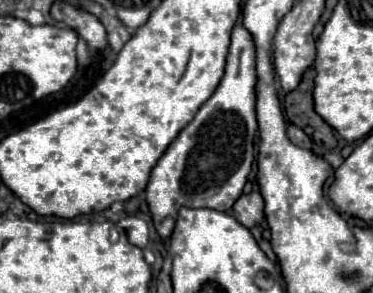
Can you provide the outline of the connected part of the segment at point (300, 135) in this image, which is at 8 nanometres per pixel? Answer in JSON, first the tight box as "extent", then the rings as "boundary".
{"extent":[288,124,312,150],"boundary":[[[294,124],[288,126],[288,138],[292,140],[292,144],[296,144],[300,148],[306,148],[306,150],[312,148],[312,140],[298,126],[294,126]]]}

